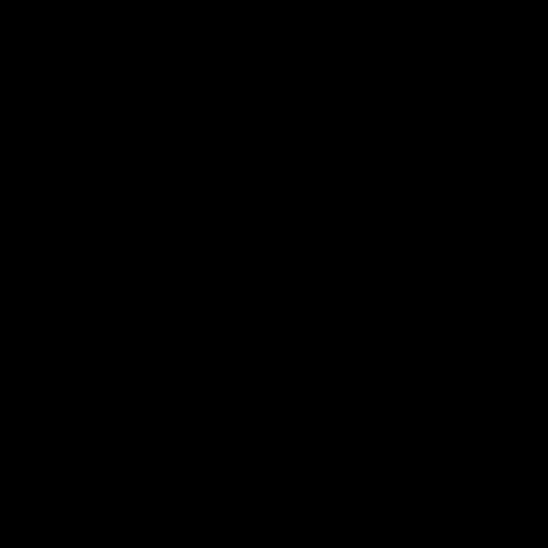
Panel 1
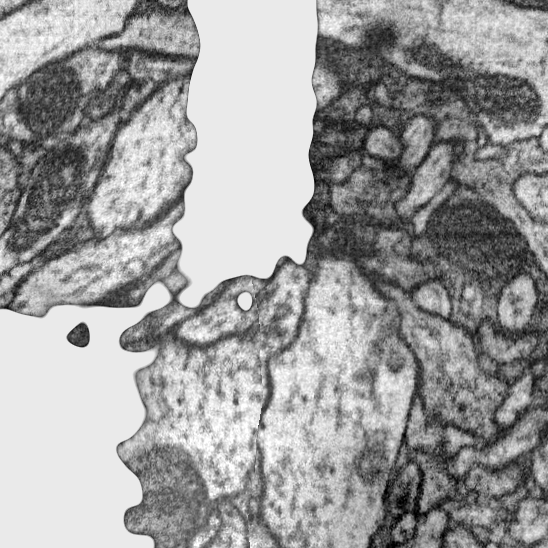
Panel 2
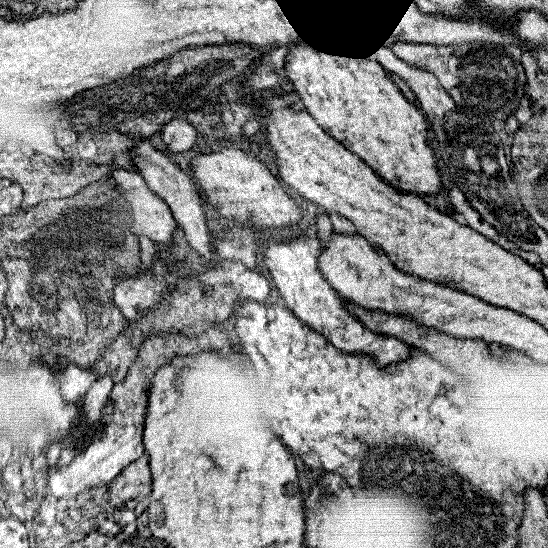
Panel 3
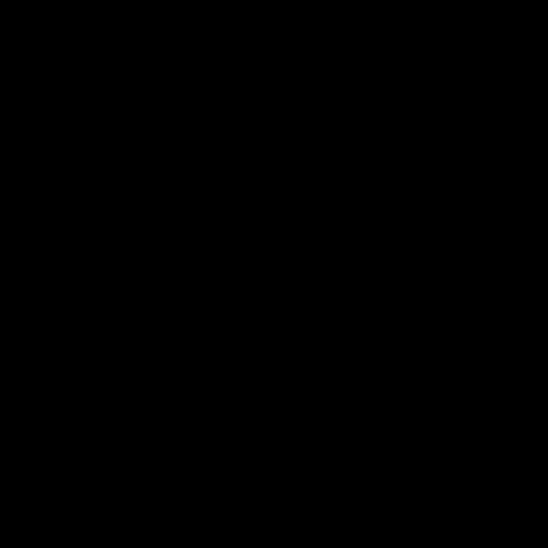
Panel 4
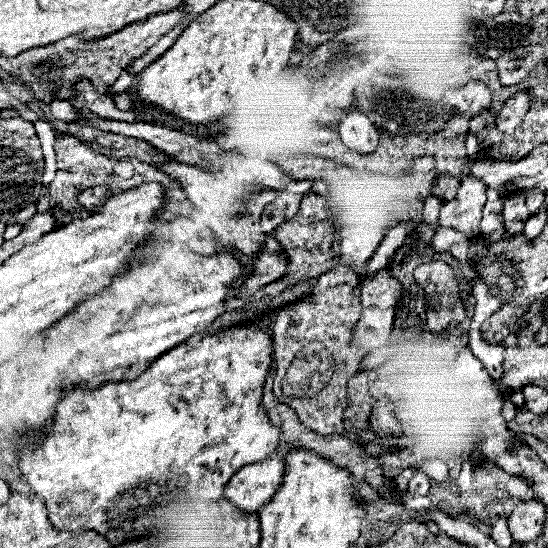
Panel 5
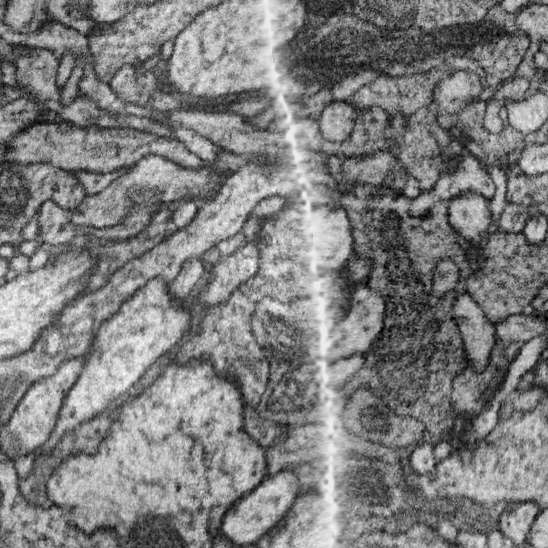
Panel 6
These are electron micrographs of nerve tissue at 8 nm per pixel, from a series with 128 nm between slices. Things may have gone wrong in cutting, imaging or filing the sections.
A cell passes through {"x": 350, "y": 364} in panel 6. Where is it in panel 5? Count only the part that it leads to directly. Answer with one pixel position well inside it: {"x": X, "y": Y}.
{"x": 379, "y": 357}

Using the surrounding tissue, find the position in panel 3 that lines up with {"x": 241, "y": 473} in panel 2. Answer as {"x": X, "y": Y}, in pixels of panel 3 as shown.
{"x": 307, "y": 450}

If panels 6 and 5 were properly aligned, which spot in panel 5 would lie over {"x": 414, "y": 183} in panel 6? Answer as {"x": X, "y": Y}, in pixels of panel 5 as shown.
{"x": 421, "y": 187}

